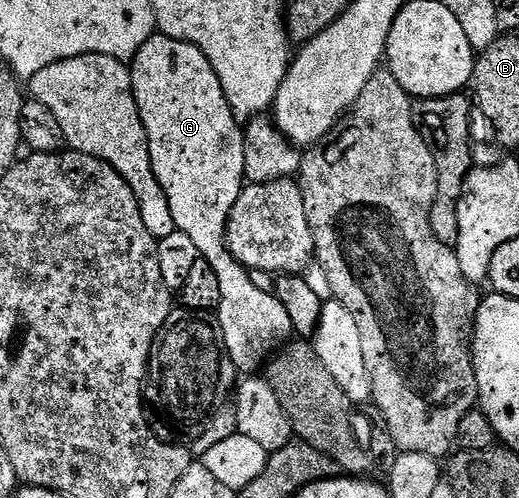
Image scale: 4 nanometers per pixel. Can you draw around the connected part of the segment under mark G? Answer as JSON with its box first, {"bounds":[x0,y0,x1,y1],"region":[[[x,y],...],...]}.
{"bounds":[129,32,295,374],"region":[[[156,32],[154,37],[139,48],[135,57],[131,58],[129,68],[131,90],[147,136],[147,154],[151,160],[151,170],[161,191],[167,196],[167,206],[171,212],[170,224],[178,232],[189,235],[200,258],[207,261],[209,267],[213,267],[213,271],[217,271],[217,283],[221,286],[217,316],[223,348],[227,350],[240,374],[258,374],[264,368],[265,358],[274,354],[277,347],[292,340],[295,328],[289,319],[289,311],[285,311],[274,292],[266,293],[255,287],[249,270],[227,247],[227,220],[233,211],[233,203],[237,203],[245,187],[244,130],[241,128],[241,122],[233,115],[231,104],[225,99],[213,67],[205,59],[203,52],[188,41],[178,41]]]}

